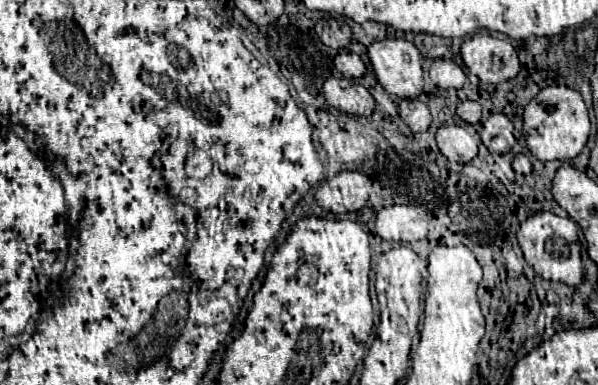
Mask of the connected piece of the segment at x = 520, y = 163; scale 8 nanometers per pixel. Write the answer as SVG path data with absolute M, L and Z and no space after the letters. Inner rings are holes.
M517 154L515 158L513 158L513 170L517 172L517 174L531 174L531 162L529 162L529 158L525 156L525 154Z

